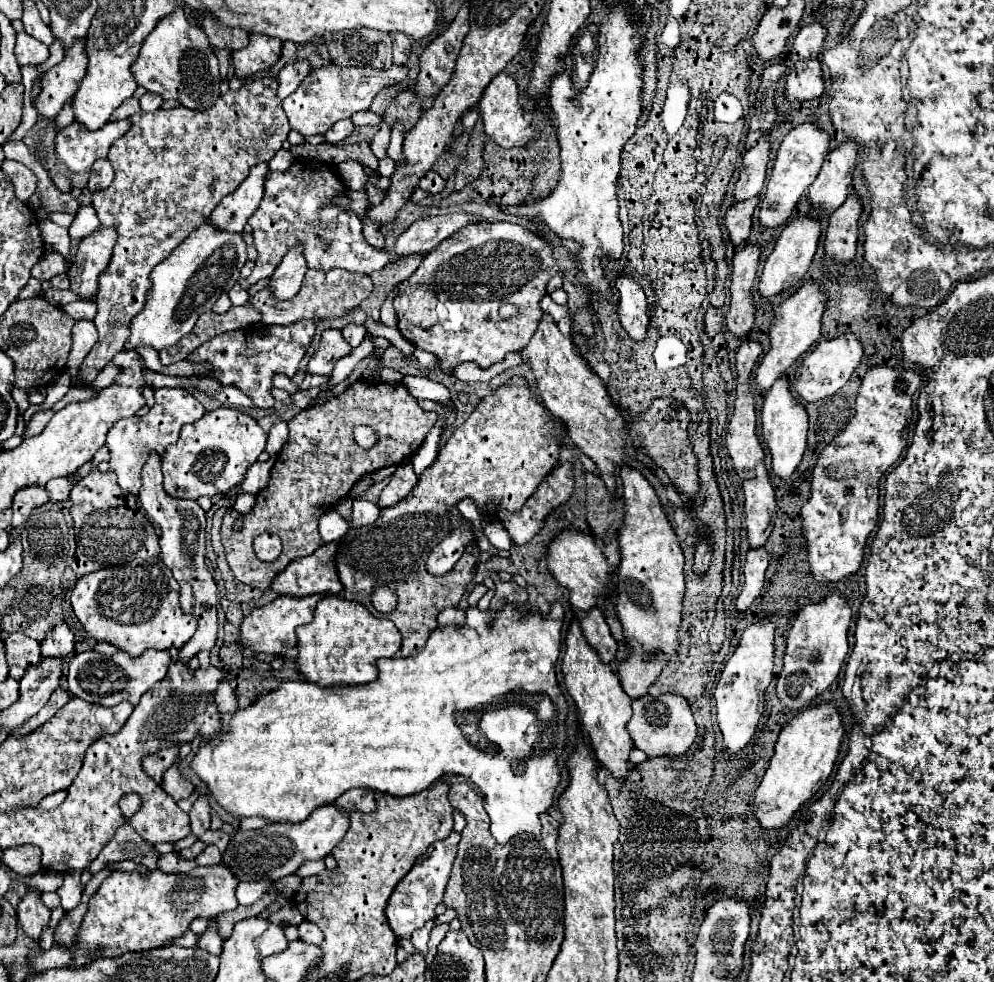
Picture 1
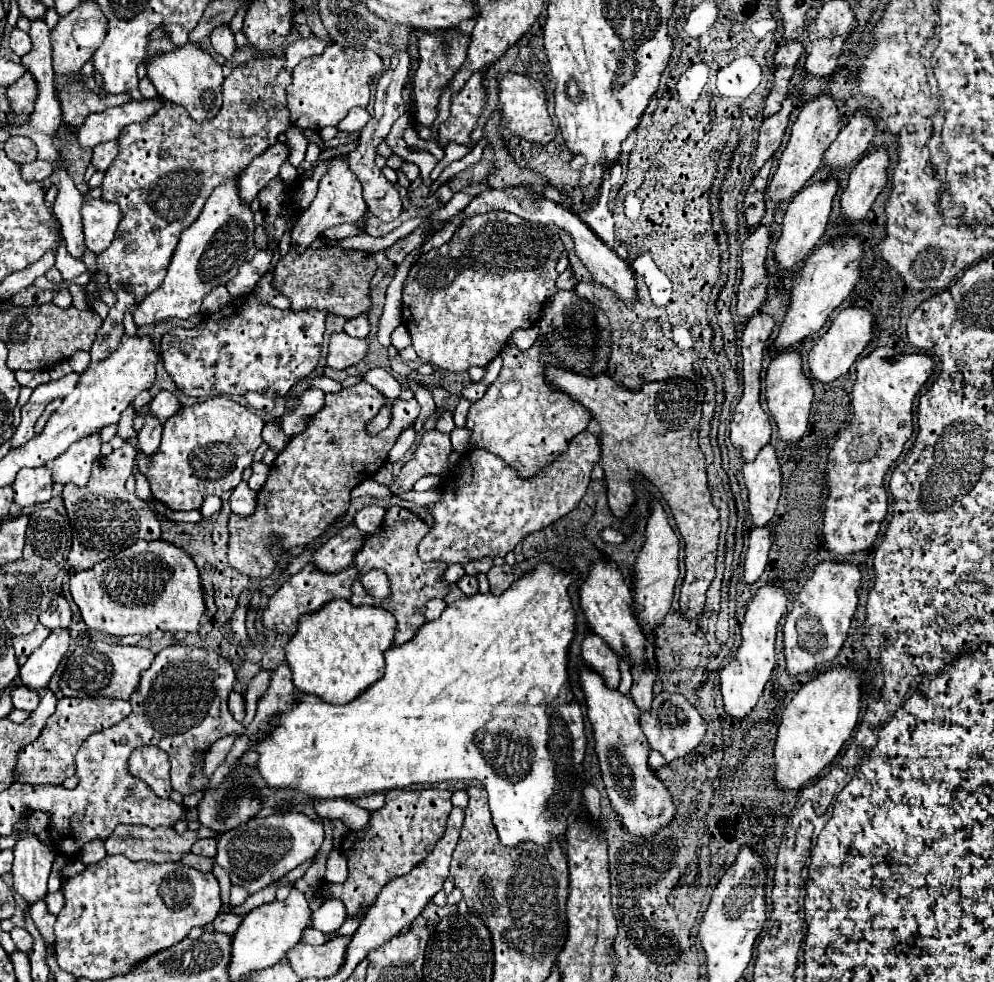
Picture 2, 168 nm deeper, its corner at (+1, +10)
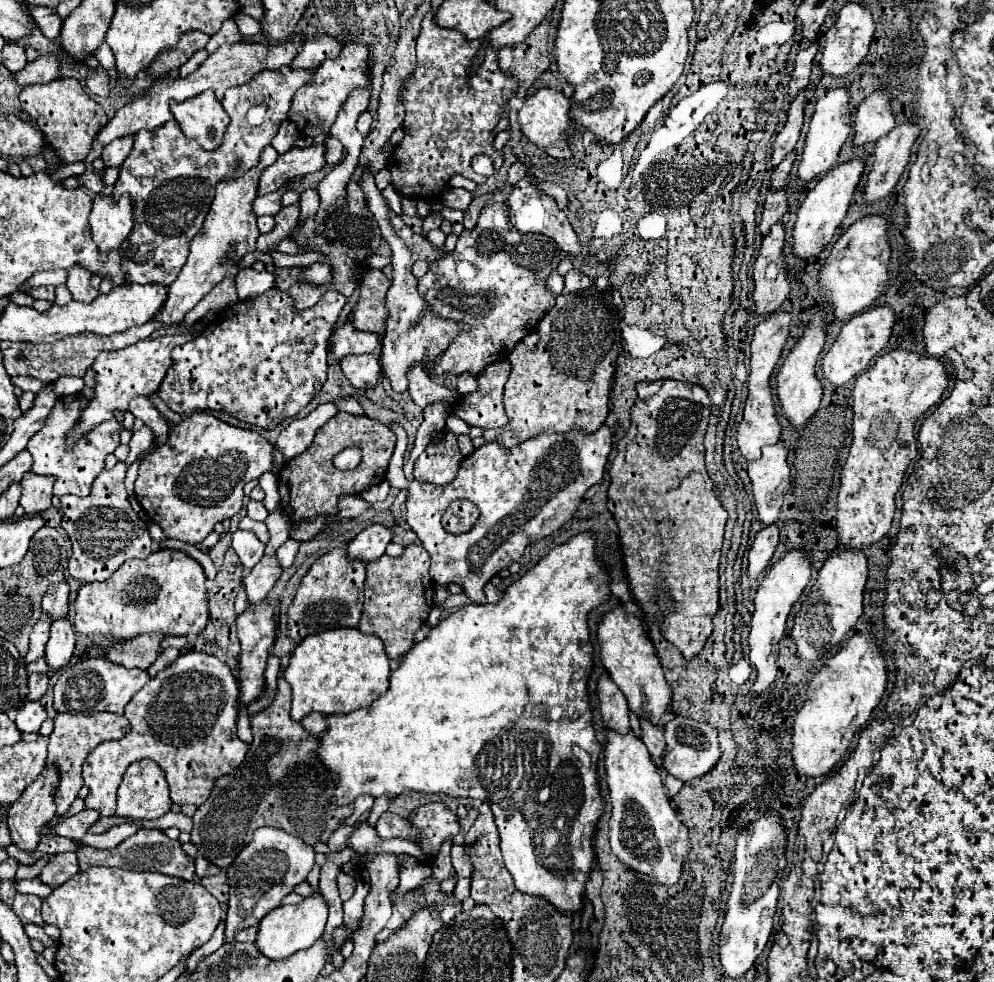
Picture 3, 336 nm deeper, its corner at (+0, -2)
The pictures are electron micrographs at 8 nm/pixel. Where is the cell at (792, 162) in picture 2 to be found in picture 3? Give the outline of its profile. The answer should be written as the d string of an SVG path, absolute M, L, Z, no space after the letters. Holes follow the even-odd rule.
M836 87L830 89L818 103L816 103L816 111L810 119L810 129L806 135L806 145L804 145L804 153L802 153L802 161L798 165L798 175L802 181L812 181L814 177L818 177L824 169L830 169L844 145L844 141L848 139L850 131L854 125L854 109L850 107L850 93L846 87Z

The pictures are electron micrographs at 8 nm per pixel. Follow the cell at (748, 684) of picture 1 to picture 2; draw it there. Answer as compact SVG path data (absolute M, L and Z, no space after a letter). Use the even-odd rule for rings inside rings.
M779 583L763 585L753 601L747 607L743 625L741 625L741 645L737 647L735 657L723 667L721 671L721 695L723 695L723 707L727 715L733 719L743 719L751 713L753 705L763 693L765 683L771 677L771 671L775 667L775 633L779 619L787 613L787 597Z

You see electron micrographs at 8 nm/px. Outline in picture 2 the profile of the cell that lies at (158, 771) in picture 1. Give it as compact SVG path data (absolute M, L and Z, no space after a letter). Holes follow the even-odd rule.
M137 747L129 757L131 775L143 779L159 797L169 797L171 793L171 763L169 755L157 747Z

